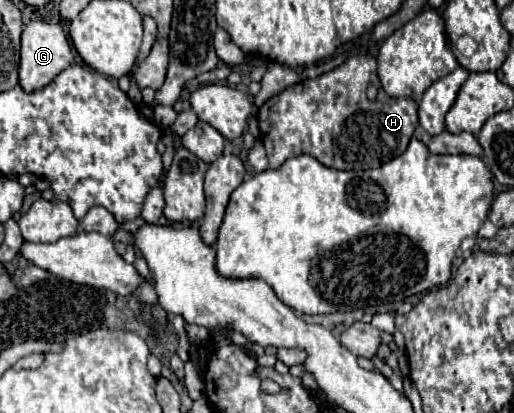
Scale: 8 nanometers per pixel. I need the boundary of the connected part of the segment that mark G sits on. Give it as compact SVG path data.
M34 20L28 26L24 26L24 30L22 30L22 60L20 60L20 86L26 92L34 92L34 90L48 86L72 62L74 62L72 48L68 44L68 38L66 38L62 26L40 22L40 20Z

